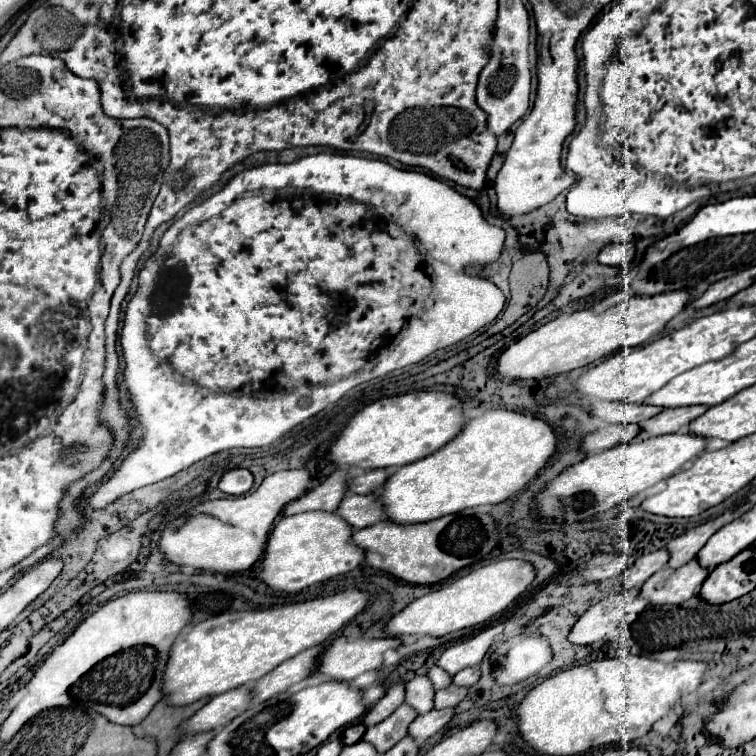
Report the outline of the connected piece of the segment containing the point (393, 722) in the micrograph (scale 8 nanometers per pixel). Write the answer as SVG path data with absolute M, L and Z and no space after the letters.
M401 704L387 720L379 722L377 726L367 728L363 740L373 744L379 754L385 754L389 748L393 748L401 738L407 736L409 724L417 718L415 710L409 704Z

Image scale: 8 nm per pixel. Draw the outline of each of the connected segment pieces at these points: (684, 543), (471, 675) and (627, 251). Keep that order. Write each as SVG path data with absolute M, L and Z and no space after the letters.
M743 506L731 508L731 510L723 512L721 516L713 518L713 520L707 520L705 524L695 526L695 528L687 530L685 534L673 538L673 540L667 544L667 550L669 550L669 554L671 554L669 568L679 568L679 566L683 566L683 564L687 564L689 560L693 560L693 558L699 554L699 550L707 544L707 540L709 540L719 528L723 528L725 524L733 522L735 518L739 518L743 512L745 512Z
M471 666L471 668L463 668L461 672L457 672L455 676L453 676L453 684L457 684L457 686L473 686L477 680L481 678L481 670L479 670L479 666Z
M607 244L597 254L597 262L609 264L609 266L623 266L633 260L633 254L635 254L635 248L631 244Z

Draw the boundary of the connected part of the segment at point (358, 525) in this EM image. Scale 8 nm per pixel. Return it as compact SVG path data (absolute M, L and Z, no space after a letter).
M349 492L341 500L335 514L343 516L343 520L349 520L349 526L355 530L361 530L361 528L367 528L385 520L383 508L379 506L379 498L375 494L357 496Z

